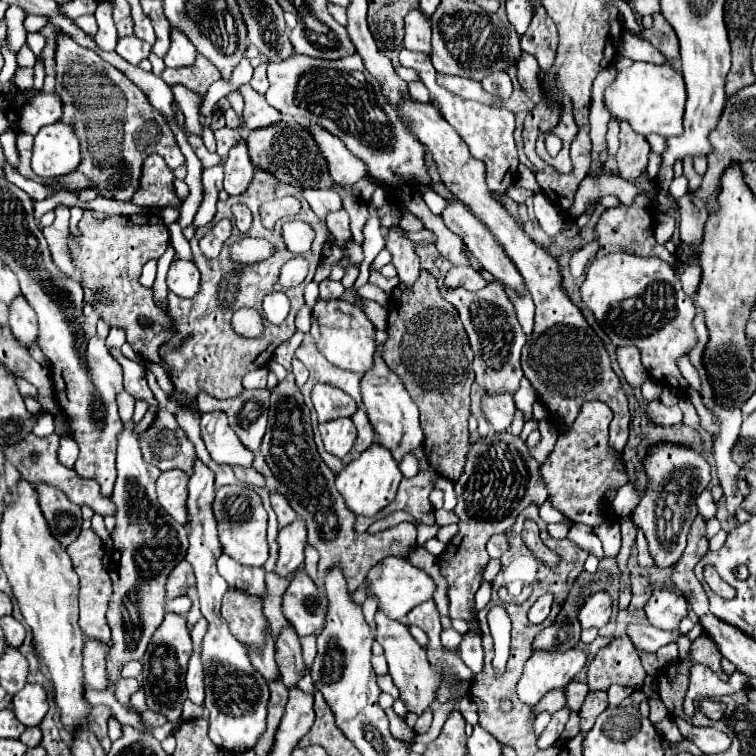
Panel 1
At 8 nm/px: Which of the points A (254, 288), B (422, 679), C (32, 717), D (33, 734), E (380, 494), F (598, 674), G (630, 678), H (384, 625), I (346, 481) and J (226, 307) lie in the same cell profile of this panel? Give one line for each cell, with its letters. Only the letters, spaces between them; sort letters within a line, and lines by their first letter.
A J
B H
C
D
E I
F G

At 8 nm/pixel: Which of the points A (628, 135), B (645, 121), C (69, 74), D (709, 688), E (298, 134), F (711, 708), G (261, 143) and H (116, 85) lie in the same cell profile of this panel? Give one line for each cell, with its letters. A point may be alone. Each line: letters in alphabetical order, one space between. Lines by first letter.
A
B
C H
D
E G
F

